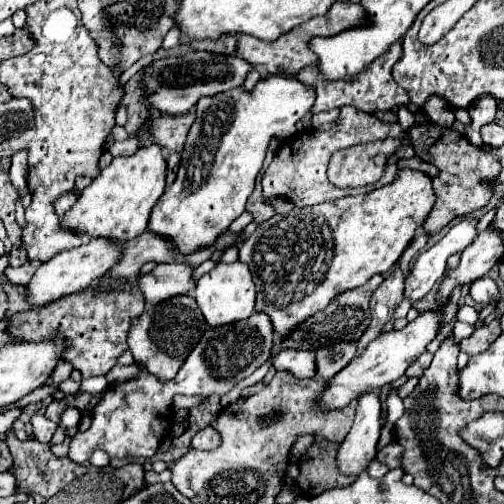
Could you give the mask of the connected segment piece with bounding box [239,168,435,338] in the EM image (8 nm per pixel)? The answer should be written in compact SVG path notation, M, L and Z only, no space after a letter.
M403 168L389 186L369 194L271 216L239 246L239 260L249 266L257 286L255 312L267 314L273 330L287 338L301 322L325 310L337 294L363 286L375 274L389 272L411 238L421 232L433 202L431 178Z

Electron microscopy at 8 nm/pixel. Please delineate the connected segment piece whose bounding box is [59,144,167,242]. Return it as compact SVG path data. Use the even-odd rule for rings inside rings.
M153 144L151 148L139 148L137 154L129 156L129 158L113 158L113 162L101 170L99 178L95 178L79 194L75 206L59 220L59 226L65 230L71 230L71 232L77 232L77 234L87 234L91 238L109 238L113 242L125 242L125 240L139 236L141 232L147 230L147 220L149 220L151 208L155 206L155 202L159 200L159 196L165 190L165 170L167 170L167 162L163 158L159 144Z

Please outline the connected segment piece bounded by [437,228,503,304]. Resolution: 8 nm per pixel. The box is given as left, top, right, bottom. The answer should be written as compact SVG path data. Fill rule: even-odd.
M487 228L461 252L461 262L457 264L457 268L447 270L447 276L437 290L437 302L443 304L457 286L471 284L473 280L485 276L501 258L501 232L491 232L491 228Z

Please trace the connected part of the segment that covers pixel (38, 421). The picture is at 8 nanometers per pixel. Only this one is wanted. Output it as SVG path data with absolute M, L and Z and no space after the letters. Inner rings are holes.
M35 414L31 418L31 424L33 424L33 438L39 440L39 442L51 442L55 430L57 430L57 424L47 420L43 414Z

